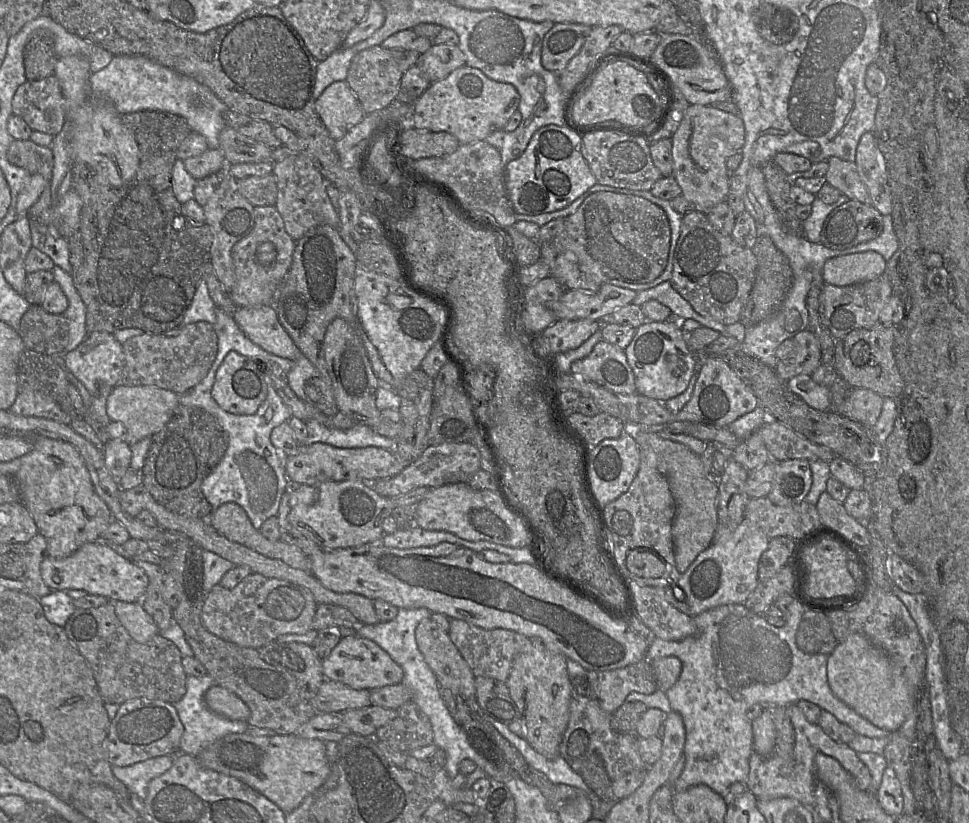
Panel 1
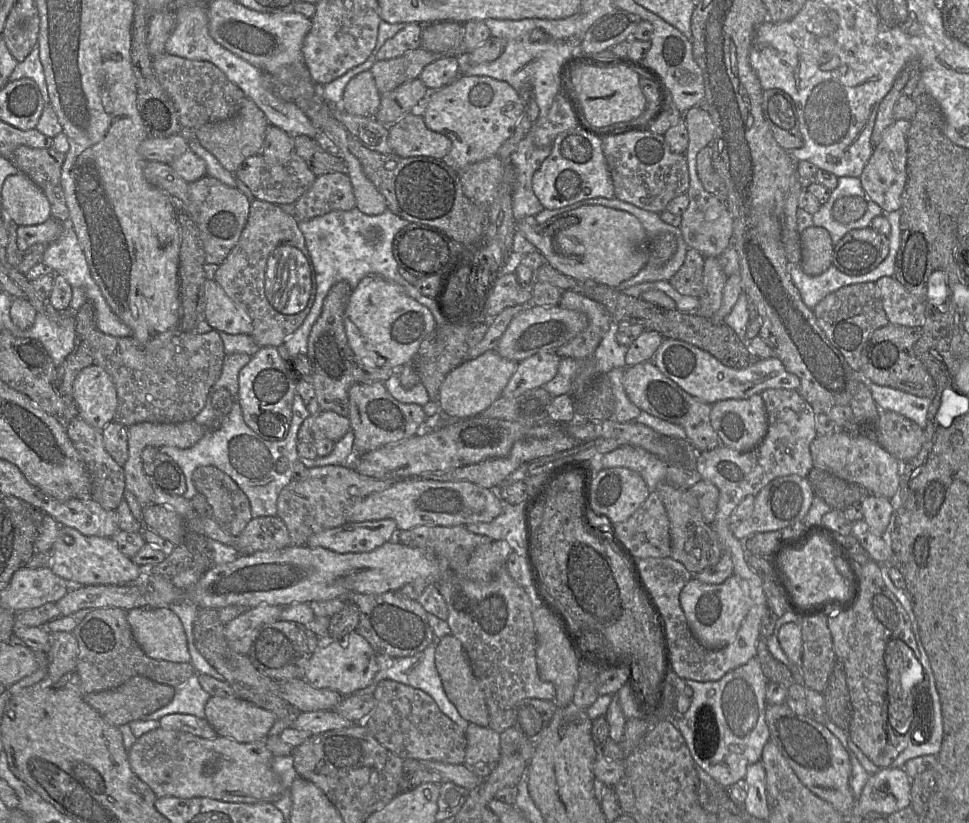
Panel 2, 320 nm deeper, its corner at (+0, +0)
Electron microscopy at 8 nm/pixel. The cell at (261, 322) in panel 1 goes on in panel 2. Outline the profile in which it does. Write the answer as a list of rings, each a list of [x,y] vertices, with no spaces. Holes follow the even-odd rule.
[[[211,277],[204,283],[205,321],[218,332],[251,335],[251,322]]]

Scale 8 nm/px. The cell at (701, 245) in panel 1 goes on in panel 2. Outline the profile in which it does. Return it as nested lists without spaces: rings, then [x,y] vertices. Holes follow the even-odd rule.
[[[689,248],[683,265],[669,280],[669,283],[681,294],[699,298],[704,277],[705,257],[696,249]]]

